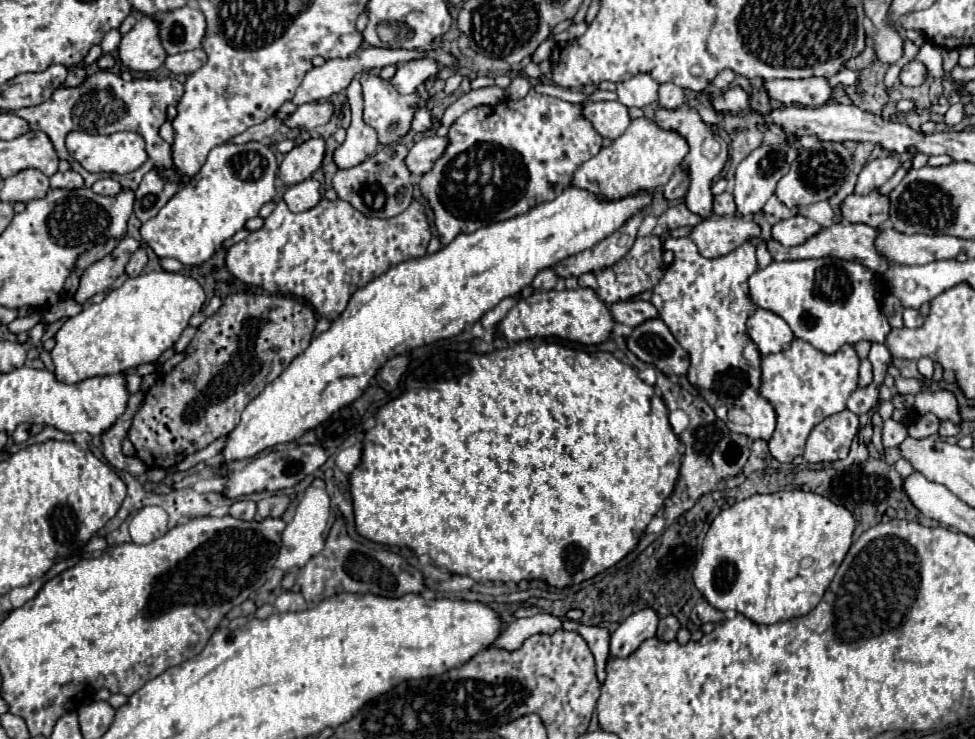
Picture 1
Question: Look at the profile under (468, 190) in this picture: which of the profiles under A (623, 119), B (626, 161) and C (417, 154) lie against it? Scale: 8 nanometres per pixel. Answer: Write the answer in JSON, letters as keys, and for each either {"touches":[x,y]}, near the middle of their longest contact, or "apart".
{"A":{"touches":[590,123]},"B":{"touches":[584,162]},"C":{"touches":[438,159]}}

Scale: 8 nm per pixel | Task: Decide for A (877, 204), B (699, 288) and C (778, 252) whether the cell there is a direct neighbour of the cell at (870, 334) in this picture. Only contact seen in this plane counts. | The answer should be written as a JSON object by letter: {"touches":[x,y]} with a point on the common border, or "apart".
{"A":"apart","B":{"touches":[749,290]},"C":{"touches":[833,257]}}

